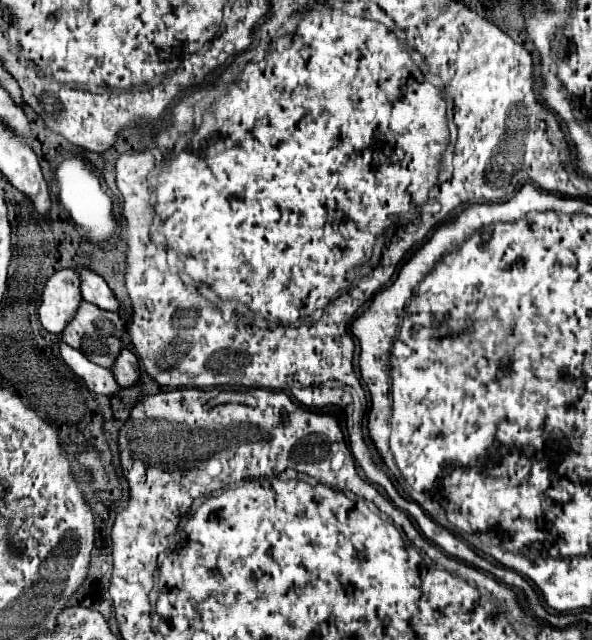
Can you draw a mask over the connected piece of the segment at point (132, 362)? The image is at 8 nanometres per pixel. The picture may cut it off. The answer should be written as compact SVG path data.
M123 349L113 365L113 375L121 387L133 387L141 375L139 359L135 357L135 353L131 353L129 349Z

